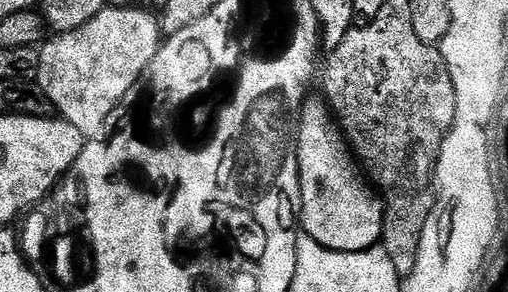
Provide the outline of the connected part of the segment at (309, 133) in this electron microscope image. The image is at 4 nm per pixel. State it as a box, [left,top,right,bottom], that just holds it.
[296,98,382,251]

